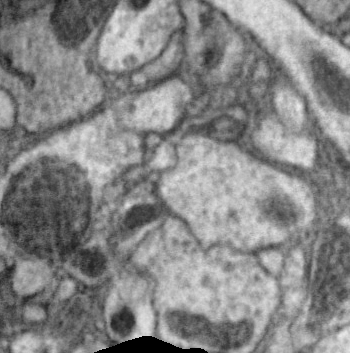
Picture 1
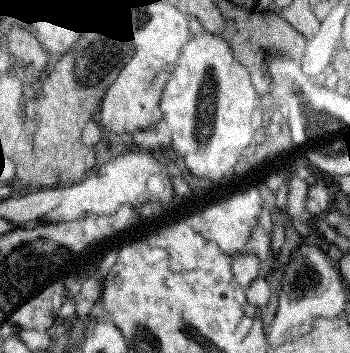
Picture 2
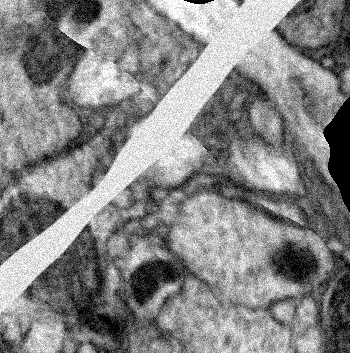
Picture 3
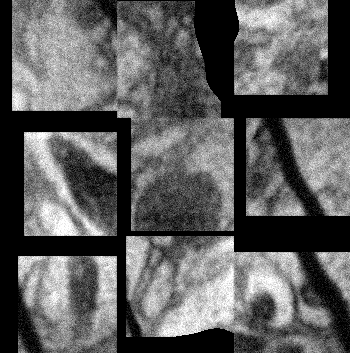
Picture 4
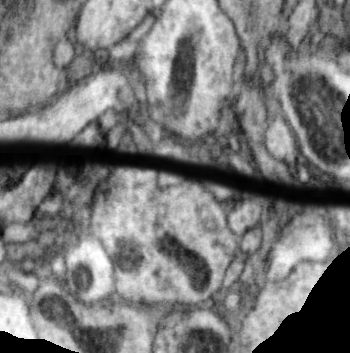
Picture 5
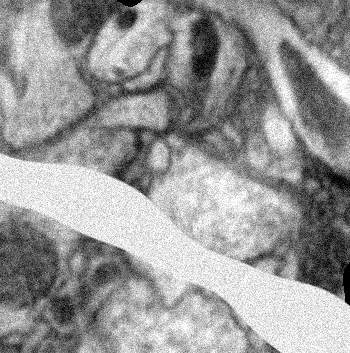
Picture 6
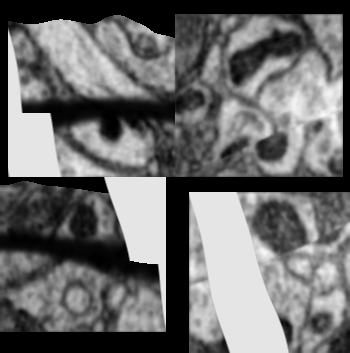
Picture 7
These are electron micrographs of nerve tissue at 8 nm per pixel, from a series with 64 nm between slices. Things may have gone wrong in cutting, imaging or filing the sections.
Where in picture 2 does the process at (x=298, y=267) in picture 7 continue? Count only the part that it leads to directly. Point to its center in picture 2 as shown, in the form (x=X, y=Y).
(x=245, y=268)

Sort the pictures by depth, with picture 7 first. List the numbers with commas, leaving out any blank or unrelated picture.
7, 3, 1, 6, 4, 2, 5

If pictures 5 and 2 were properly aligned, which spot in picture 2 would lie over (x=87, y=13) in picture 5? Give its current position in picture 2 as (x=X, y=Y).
(x=111, y=97)

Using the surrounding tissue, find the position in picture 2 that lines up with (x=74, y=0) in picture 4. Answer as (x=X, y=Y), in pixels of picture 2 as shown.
(x=70, y=65)

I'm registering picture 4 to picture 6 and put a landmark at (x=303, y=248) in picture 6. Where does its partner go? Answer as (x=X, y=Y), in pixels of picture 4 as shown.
(x=159, y=99)

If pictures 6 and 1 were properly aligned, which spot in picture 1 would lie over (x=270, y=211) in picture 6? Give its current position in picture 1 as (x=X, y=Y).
(x=281, y=200)

